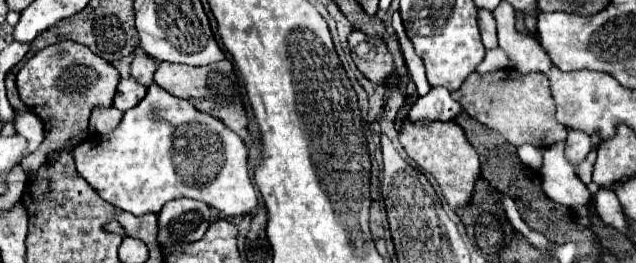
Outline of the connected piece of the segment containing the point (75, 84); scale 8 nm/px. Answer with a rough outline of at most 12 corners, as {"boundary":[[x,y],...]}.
{"boundary":[[65,41],[17,73],[21,103],[45,139],[21,161],[83,139],[95,107],[111,107],[117,69]]}

